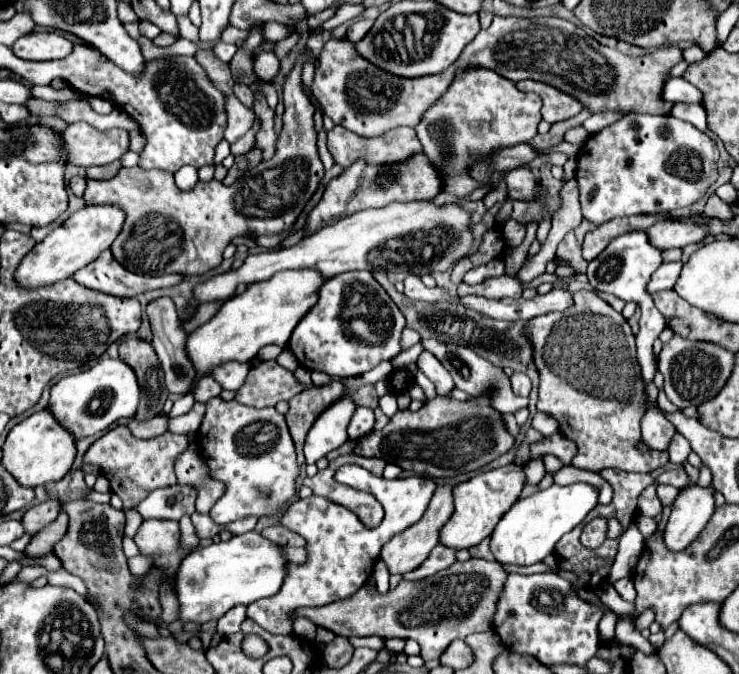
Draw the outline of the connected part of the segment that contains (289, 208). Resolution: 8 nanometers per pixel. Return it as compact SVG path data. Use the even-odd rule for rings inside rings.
M304 55L298 57L282 89L286 111L282 117L284 127L276 141L276 153L270 161L252 167L244 175L244 181L238 179L234 185L226 187L212 179L208 183L198 183L190 191L180 191L172 173L160 173L158 169L146 171L142 167L124 167L108 181L88 179L84 191L86 205L112 203L120 205L126 213L122 233L112 243L112 253L120 265L138 275L202 275L216 269L222 263L226 245L246 231L256 231L256 243L266 249L276 247L288 237L288 229L296 223L324 177L324 165L316 147L314 107L300 87L302 61Z

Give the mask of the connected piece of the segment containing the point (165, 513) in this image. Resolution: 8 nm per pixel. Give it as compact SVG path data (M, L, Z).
M172 485L164 489L152 491L136 511L144 519L174 519L180 521L184 515L194 513L196 489L188 489L188 485Z

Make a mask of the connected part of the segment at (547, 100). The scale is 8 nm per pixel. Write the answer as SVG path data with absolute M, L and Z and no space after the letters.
M524 79L524 81L518 81L516 87L520 91L534 91L534 93L538 93L542 97L542 101L544 101L542 117L548 123L556 123L556 121L570 119L570 117L578 115L584 109L584 105L578 99L574 99L574 97L558 91L556 87L550 87L546 83L540 83L540 81Z

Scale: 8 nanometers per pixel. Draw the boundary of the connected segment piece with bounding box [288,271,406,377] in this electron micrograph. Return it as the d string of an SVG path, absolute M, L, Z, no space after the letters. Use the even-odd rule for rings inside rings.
M356 271L356 273L340 273L328 279L322 289L320 289L320 301L310 309L310 313L296 325L288 345L296 353L296 359L302 367L314 371L324 371L330 377L360 377L362 373L374 369L380 361L388 361L400 353L400 333L404 329L406 321L400 309L392 303L392 299L386 295L386 291L374 281L372 273L368 271ZM354 283L370 287L380 301L390 309L390 319L388 325L380 325L380 341L362 341L354 335L348 335L342 325L342 305L344 305L344 295L350 291Z

